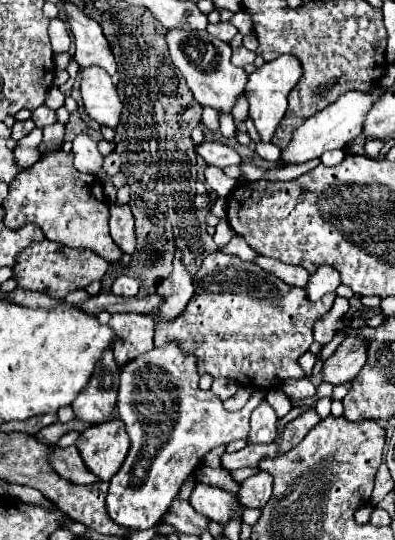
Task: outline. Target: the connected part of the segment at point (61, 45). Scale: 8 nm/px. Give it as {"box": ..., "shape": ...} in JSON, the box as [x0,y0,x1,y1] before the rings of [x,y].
{"box":[49,18,69,54],"shape":[[[51,18],[49,20],[49,38],[51,38],[53,54],[69,50],[69,32],[67,32],[67,26],[61,18]]]}

